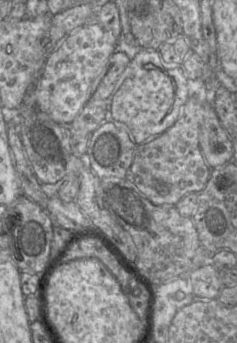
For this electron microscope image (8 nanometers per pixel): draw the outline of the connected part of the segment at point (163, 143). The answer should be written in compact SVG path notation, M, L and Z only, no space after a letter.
M209 90L191 94L176 122L163 134L136 147L127 178L154 205L173 205L189 193L200 193L206 186L211 168L199 146L204 104L210 99Z

